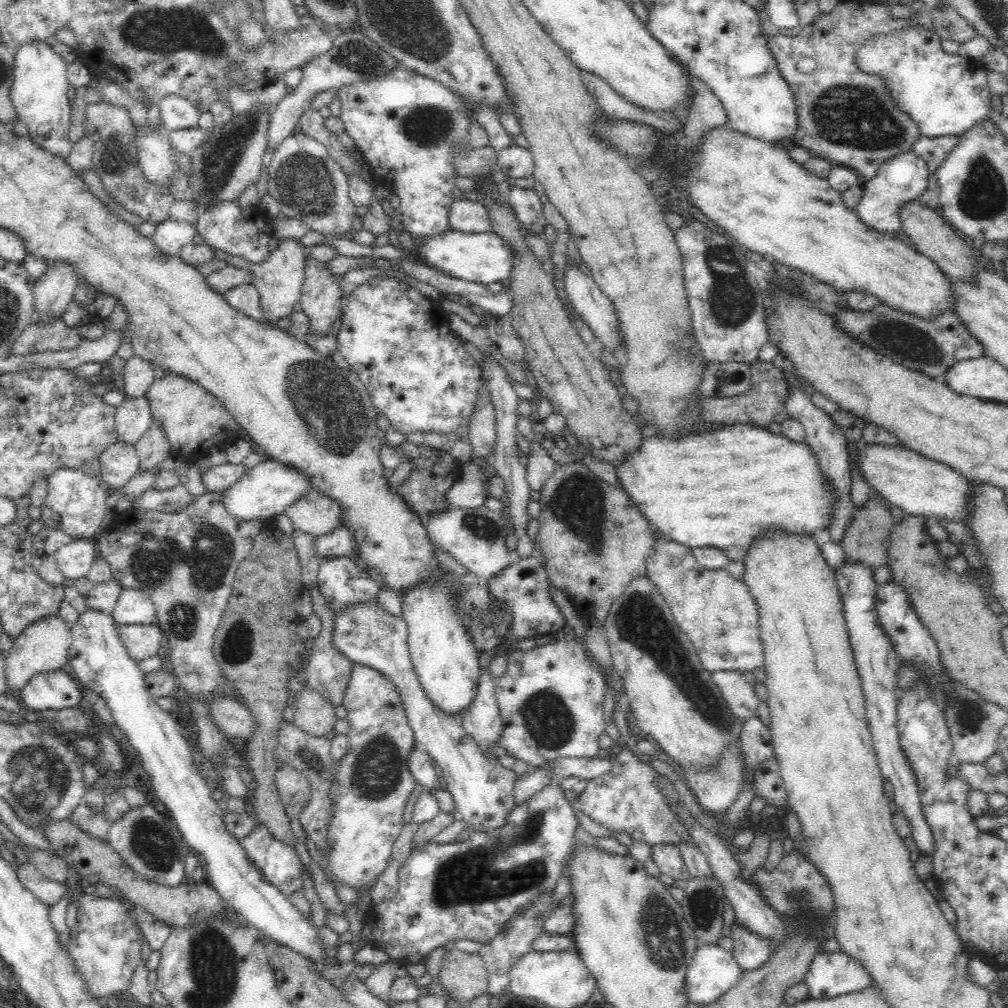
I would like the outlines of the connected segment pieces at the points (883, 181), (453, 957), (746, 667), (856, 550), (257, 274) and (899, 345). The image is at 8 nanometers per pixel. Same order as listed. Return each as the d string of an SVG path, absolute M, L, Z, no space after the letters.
M913 150L885 160L880 165L876 176L862 181L863 197L855 209L856 217L872 231L891 236L899 234L898 206L902 206L908 200L916 201L916 198L926 190L929 176L926 161Z
M456 948L446 951L441 958L437 977L455 1005L475 999L489 987L489 974L482 957Z
M666 538L655 541L646 566L645 576L670 605L676 624L691 640L708 672L730 671L743 676L764 668L758 607L744 582L735 580L724 569L702 568L690 547Z
M871 486L870 490L872 494L869 494L868 500L852 512L852 522L848 522L848 528L844 530L840 543L845 552L845 560L859 562L875 569L888 563L887 548L894 523L889 502L876 493Z
M298 238L278 239L278 244L270 252L268 258L261 263L250 266L254 285L260 293L260 305L270 323L278 323L284 316L292 314L295 304L300 301L302 286L304 284L306 246Z
M879 302L868 311L854 312L848 308L834 315L828 314L835 321L835 326L839 330L842 328L857 344L872 348L895 364L920 372L933 380L944 381L948 370L959 360L984 356L983 347L969 334L965 325L952 311L943 311L930 319L920 319L912 313L898 311Z

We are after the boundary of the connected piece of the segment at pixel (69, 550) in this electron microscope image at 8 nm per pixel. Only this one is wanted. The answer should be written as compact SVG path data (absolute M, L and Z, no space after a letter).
M73 538L56 551L55 559L63 578L73 581L88 574L97 556L96 544L88 539Z

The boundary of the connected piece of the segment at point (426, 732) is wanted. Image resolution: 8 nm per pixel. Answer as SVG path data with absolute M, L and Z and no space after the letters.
M367 600L348 604L342 610L334 610L333 614L334 647L346 659L350 659L352 664L358 663L376 669L394 683L416 744L440 766L443 772L442 779L448 784L448 791L456 804L456 810L470 825L470 830L490 831L501 828L517 806L514 788L518 779L512 769L493 762L479 750L476 741L467 734L457 716L440 710L426 696L411 661L406 621L401 616L392 615L382 609L378 602Z

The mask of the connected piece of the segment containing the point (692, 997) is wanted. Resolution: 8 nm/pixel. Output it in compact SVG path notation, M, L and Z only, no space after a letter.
M699 944L685 976L690 1003L710 1004L728 992L741 977L741 968L731 951L718 944Z

